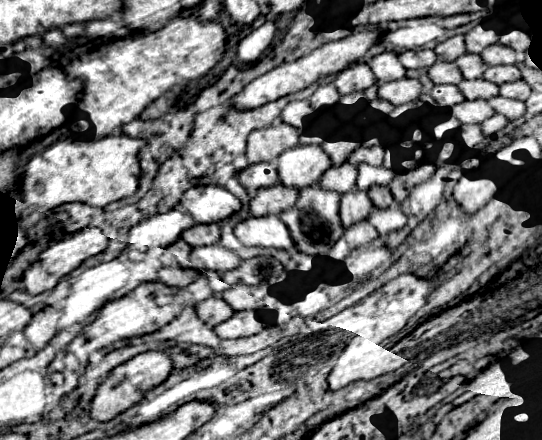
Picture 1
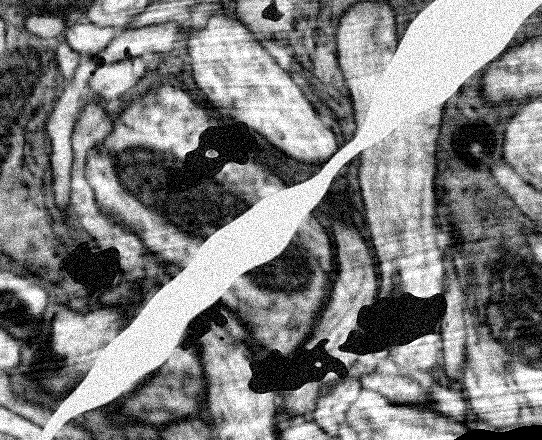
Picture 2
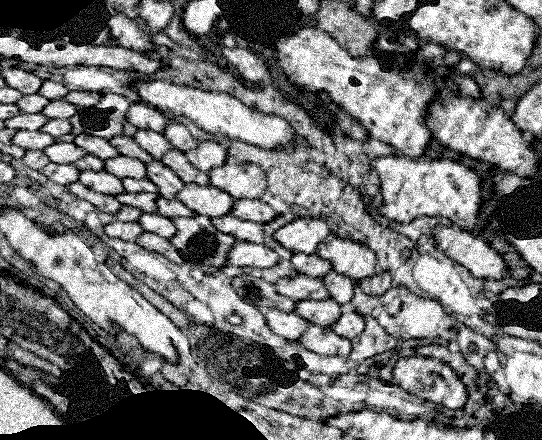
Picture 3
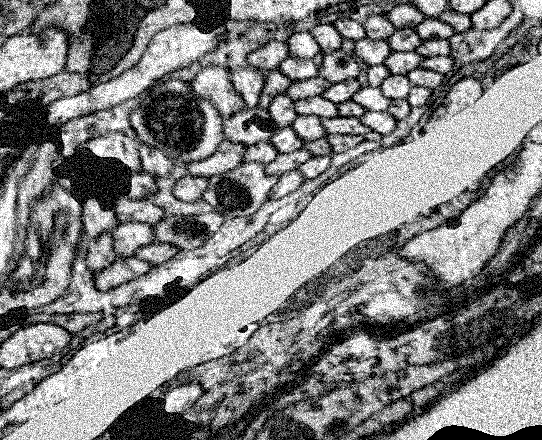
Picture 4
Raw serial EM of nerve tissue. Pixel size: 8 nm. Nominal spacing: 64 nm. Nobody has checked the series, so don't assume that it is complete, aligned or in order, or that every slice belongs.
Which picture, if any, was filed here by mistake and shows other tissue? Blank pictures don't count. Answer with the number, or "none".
2

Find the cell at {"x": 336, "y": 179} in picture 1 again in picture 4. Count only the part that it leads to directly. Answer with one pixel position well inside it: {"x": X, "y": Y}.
{"x": 263, "y": 152}

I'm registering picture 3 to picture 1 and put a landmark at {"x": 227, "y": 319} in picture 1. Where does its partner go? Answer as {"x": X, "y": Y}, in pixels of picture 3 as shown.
{"x": 336, "y": 334}

